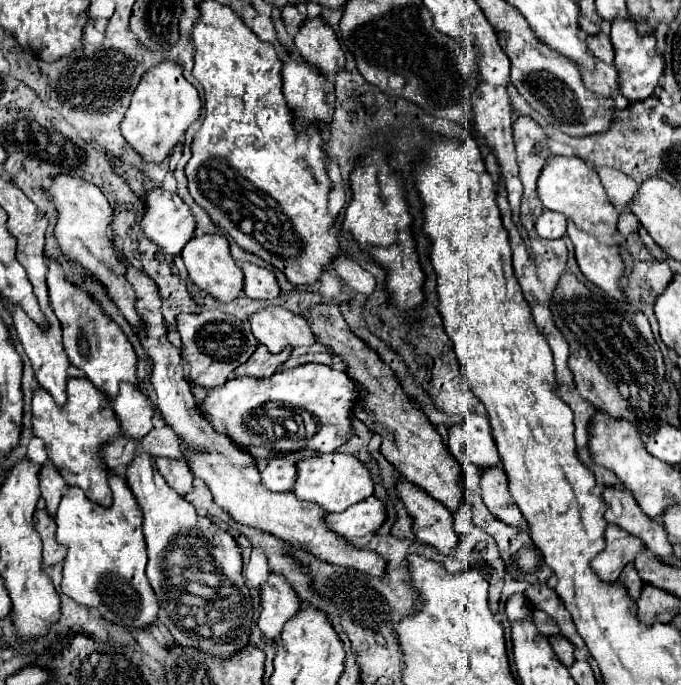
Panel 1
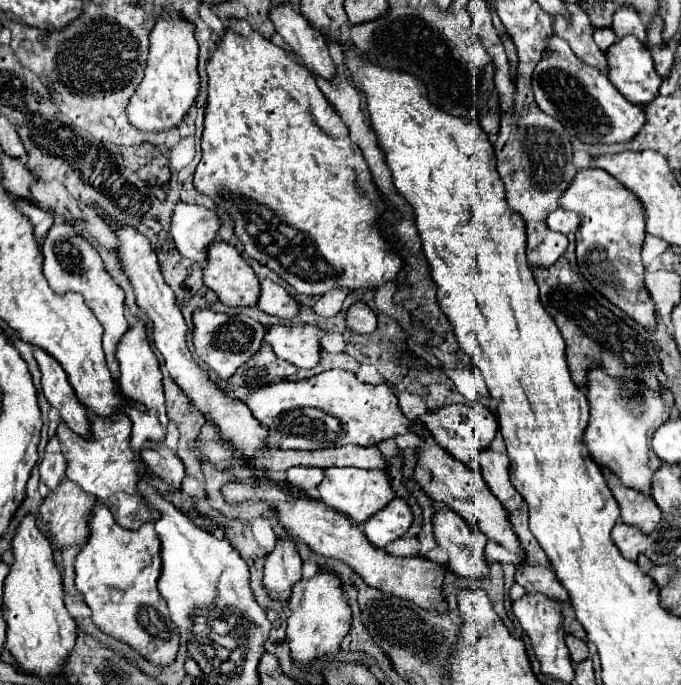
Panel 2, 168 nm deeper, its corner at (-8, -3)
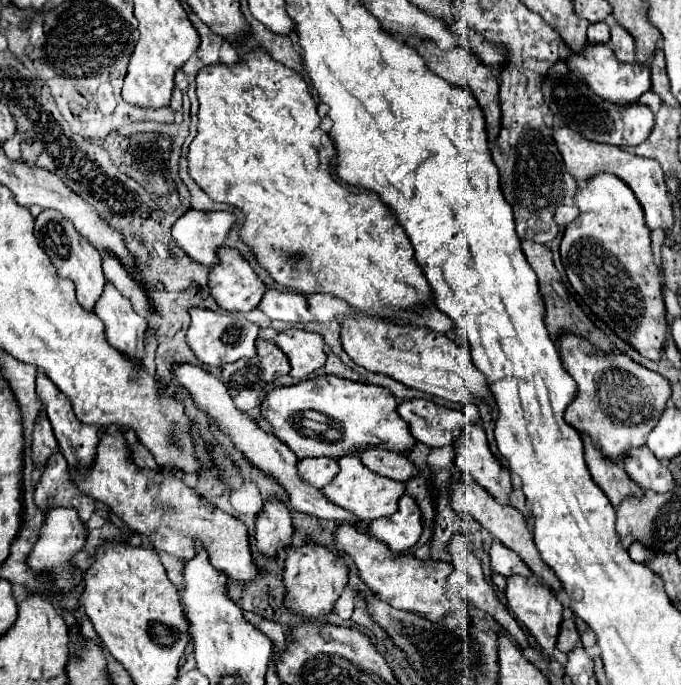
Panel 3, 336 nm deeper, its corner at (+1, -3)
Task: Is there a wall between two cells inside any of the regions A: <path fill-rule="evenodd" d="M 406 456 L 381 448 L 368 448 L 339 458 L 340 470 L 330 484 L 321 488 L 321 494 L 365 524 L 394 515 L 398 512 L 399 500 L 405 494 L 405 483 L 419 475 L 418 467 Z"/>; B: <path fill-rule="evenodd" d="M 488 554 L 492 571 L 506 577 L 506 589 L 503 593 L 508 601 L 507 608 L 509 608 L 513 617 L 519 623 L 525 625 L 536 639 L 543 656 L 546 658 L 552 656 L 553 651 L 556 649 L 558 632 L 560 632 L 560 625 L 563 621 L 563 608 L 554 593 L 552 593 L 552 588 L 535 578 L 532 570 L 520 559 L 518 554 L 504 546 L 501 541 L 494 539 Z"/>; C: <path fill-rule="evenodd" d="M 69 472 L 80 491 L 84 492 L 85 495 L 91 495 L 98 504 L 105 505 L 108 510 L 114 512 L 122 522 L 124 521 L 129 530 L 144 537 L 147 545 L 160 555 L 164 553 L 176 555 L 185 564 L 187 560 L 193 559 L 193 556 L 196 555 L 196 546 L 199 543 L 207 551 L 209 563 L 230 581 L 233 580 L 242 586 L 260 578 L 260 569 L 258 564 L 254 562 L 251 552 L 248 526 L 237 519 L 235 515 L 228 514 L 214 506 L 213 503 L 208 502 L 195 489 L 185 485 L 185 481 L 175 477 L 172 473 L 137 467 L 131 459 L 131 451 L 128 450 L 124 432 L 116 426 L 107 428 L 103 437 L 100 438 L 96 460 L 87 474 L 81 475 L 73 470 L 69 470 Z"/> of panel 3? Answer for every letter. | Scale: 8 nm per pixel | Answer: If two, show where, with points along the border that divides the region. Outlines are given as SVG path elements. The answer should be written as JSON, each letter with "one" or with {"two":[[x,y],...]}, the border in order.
{"A":{"two":[[358,453],[361,462],[367,468],[404,484]]},"B":{"two":[[533,577],[511,574],[506,578]]},"C":"one"}

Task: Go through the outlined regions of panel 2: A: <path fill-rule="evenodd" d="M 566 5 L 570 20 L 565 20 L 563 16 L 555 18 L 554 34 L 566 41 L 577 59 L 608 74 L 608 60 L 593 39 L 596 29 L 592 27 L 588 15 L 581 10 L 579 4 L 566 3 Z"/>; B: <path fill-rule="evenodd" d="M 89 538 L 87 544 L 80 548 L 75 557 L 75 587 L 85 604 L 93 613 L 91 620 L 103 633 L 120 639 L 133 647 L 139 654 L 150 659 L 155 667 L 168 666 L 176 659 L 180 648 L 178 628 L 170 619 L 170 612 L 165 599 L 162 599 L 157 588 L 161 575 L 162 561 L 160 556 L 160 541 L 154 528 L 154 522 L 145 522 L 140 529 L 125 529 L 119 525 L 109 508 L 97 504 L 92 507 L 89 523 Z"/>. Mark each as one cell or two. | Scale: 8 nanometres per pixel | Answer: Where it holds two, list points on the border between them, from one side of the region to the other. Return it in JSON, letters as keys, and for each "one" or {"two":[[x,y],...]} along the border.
{"A":"one","B":"one"}

